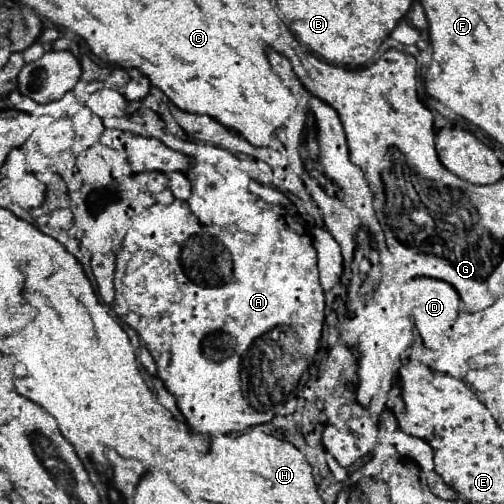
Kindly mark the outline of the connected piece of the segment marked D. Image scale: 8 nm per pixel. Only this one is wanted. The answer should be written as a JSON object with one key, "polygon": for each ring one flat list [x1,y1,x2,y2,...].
{"polygon":[[423,277,423,279,413,279,413,281,405,283,403,297,405,297,405,303,411,305,411,311,413,311,411,321,413,321,413,327,417,329,423,345,431,351,439,351,445,341,445,333,453,327,461,313,461,301,457,297,457,291,453,291,453,287,449,287,449,283]]}

